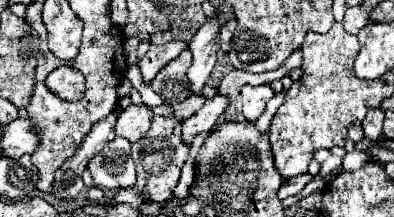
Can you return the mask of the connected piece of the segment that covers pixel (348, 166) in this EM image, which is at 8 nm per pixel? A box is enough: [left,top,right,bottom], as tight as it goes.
[342,151,378,171]

